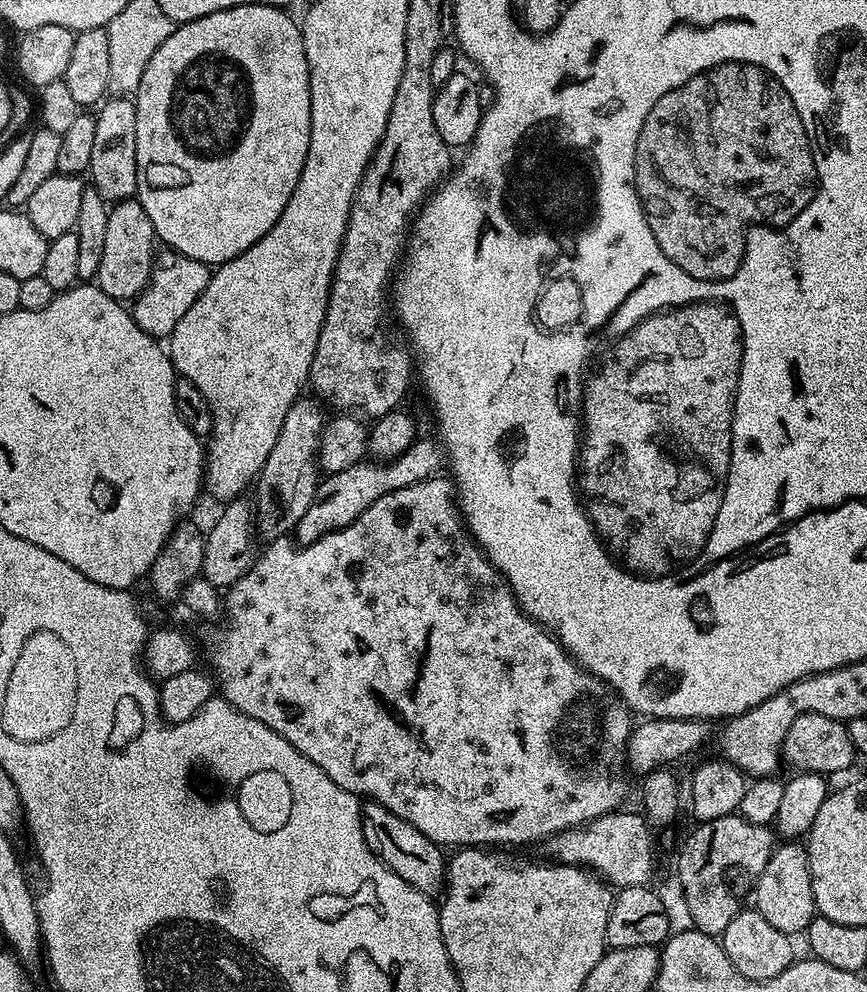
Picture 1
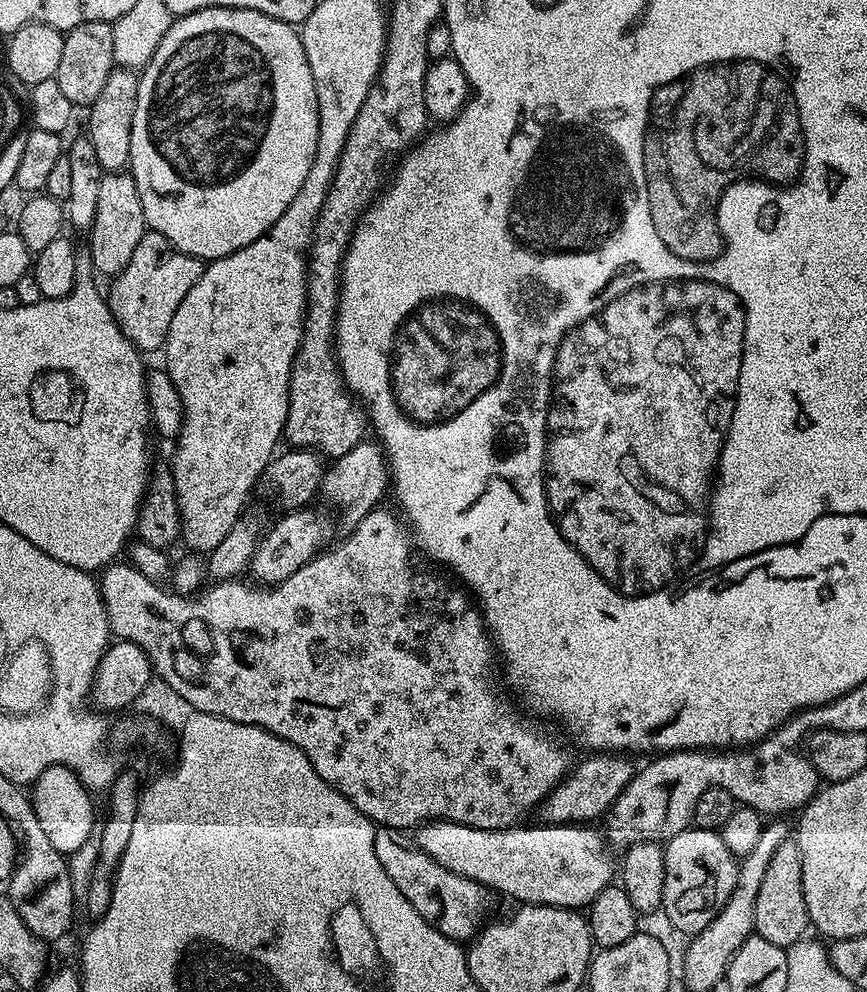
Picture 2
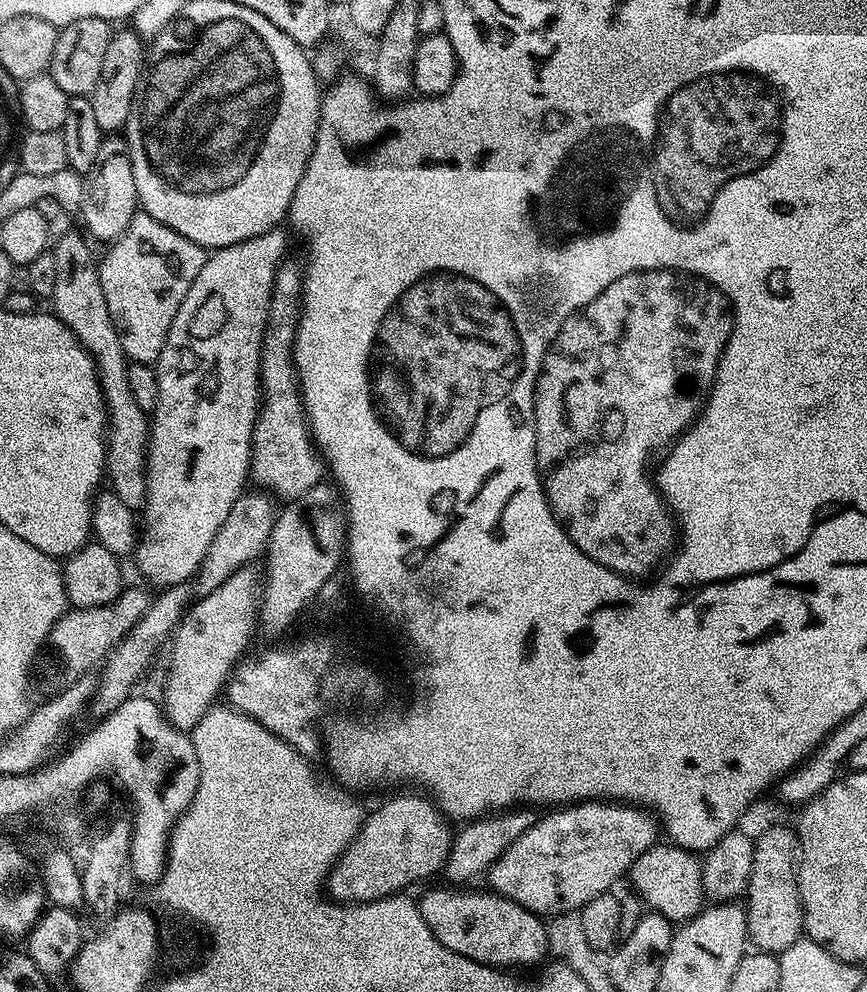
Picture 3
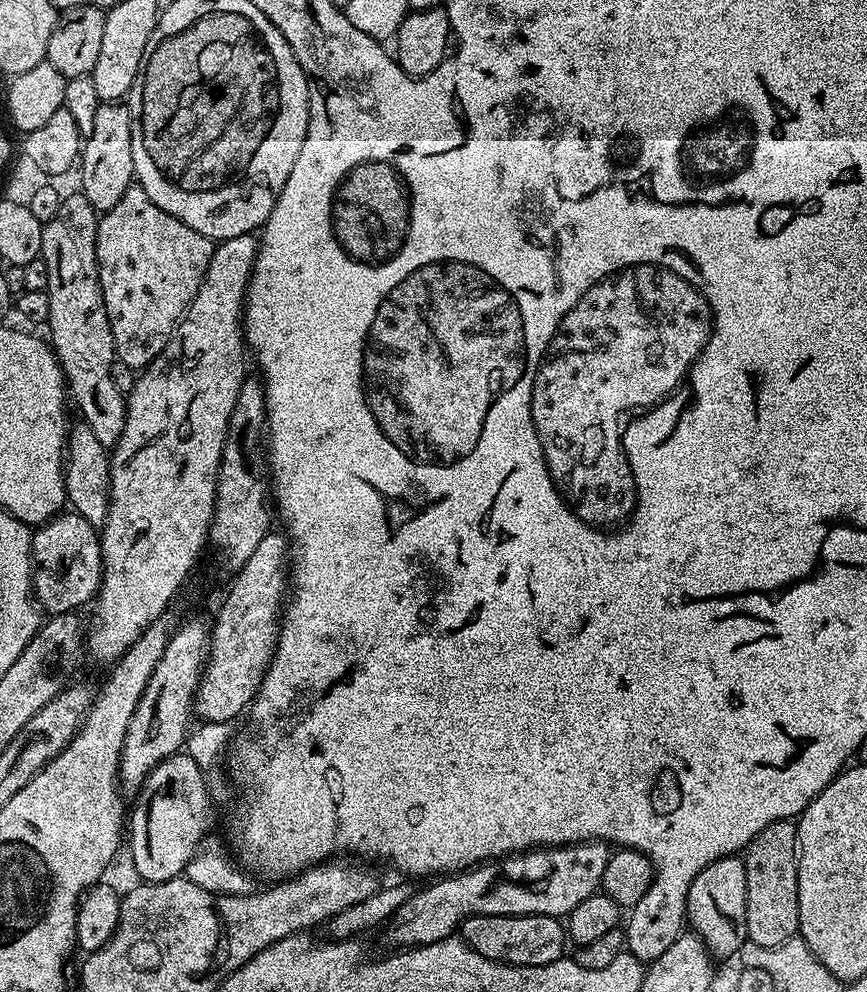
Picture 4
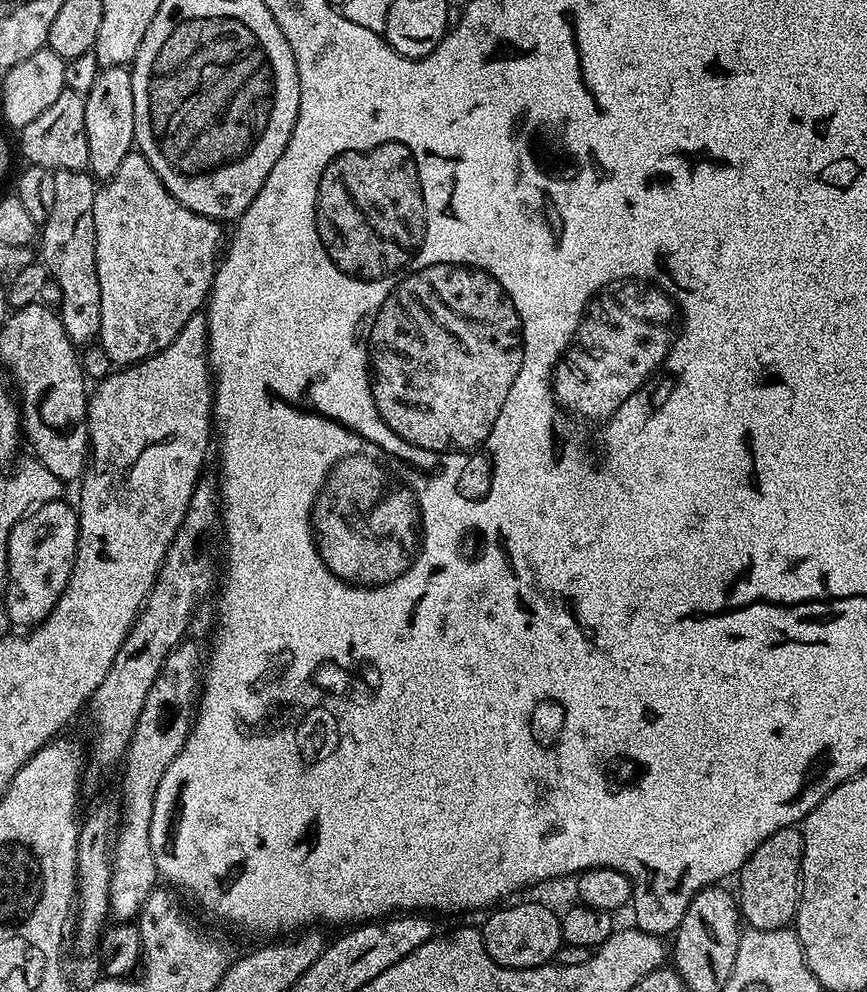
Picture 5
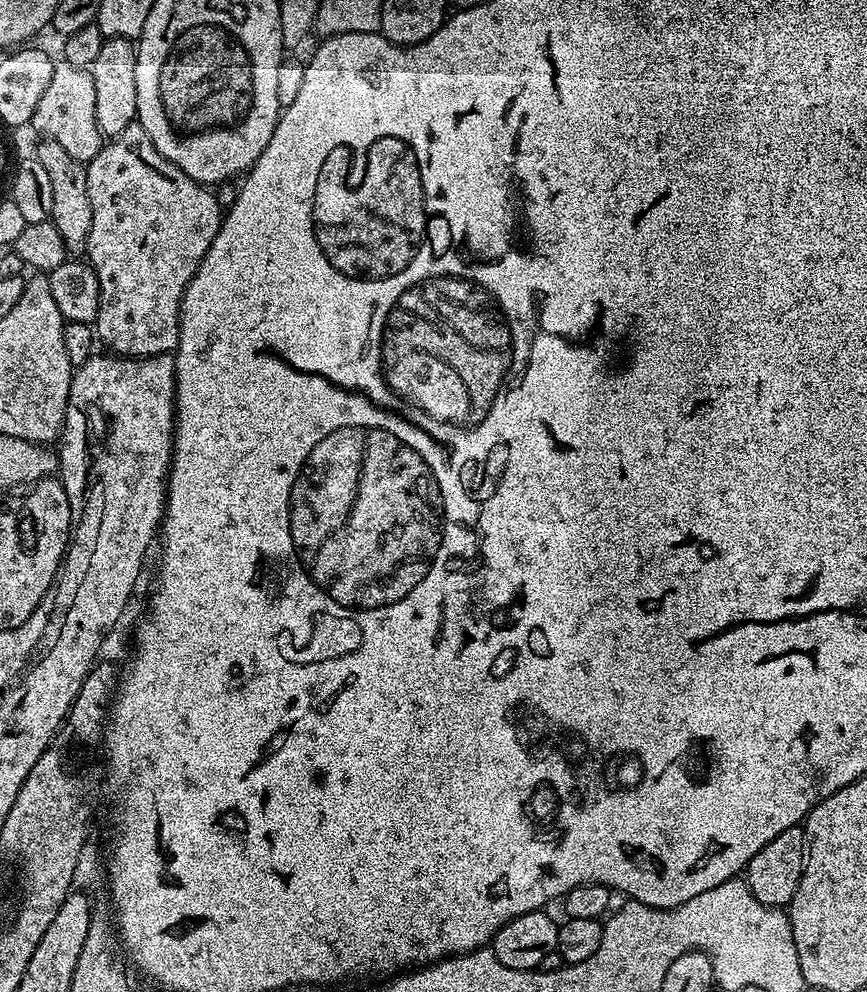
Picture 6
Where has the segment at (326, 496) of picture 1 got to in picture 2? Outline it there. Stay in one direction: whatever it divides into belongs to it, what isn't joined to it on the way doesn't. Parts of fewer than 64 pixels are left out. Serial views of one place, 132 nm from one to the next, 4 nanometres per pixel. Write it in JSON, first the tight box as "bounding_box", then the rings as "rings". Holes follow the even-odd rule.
{"bounding_box":[250,506,332,586],"rings":[[[301,506],[295,510],[285,511],[284,517],[269,532],[267,529],[263,533],[250,563],[253,581],[264,586],[281,584],[283,580],[290,578],[290,574],[302,570],[302,566],[306,566],[319,555],[325,547],[324,542],[332,528],[332,520],[326,513],[315,512],[314,509],[312,506]]]}

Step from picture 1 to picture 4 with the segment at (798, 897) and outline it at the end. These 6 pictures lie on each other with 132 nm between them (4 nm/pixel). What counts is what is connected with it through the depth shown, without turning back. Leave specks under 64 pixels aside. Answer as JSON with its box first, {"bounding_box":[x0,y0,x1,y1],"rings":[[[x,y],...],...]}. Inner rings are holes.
{"bounding_box":[742,820,800,948],"rings":[[[775,820],[744,849],[742,859],[746,866],[746,930],[751,943],[769,948],[797,935],[800,926],[797,855],[796,824],[792,820]]]}

